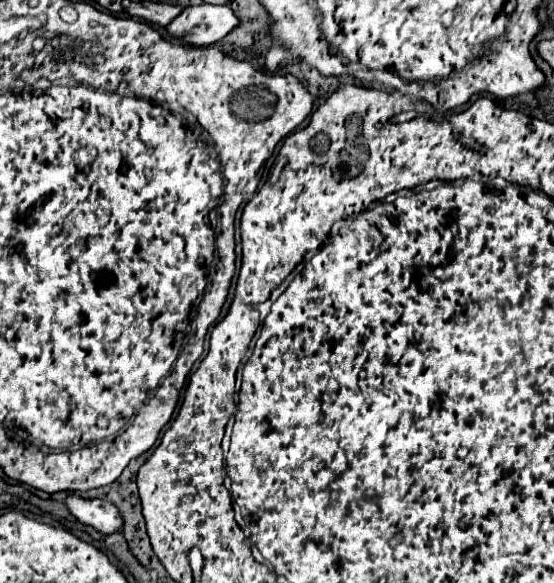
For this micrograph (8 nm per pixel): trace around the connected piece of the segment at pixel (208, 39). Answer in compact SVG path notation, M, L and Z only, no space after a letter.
M197 5L185 7L167 27L165 31L195 47L207 47L225 37L233 27L237 27L237 17L225 5Z

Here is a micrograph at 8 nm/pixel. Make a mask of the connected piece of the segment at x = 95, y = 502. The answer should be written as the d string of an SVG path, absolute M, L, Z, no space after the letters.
M69 493L65 499L67 509L75 515L77 521L95 527L101 533L113 533L123 527L119 509L103 499L83 499L75 493Z

